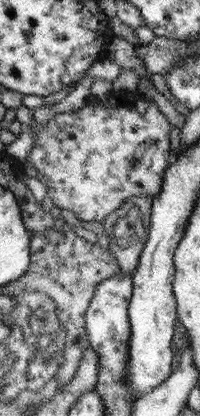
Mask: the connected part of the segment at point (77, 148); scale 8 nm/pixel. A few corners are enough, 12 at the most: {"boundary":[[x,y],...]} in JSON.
{"boundary":[[141,91],[54,115],[27,163],[101,222],[161,193],[171,121]]}

